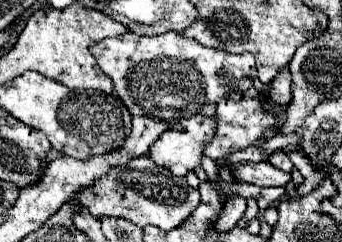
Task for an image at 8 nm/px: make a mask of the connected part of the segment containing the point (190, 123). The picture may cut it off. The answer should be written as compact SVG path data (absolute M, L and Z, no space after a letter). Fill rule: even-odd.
M193 115L189 119L181 119L173 129L167 129L149 149L149 159L161 167L167 167L175 177L185 177L189 171L193 171L201 163L203 147L213 139L215 135L215 119L203 119L203 115Z

